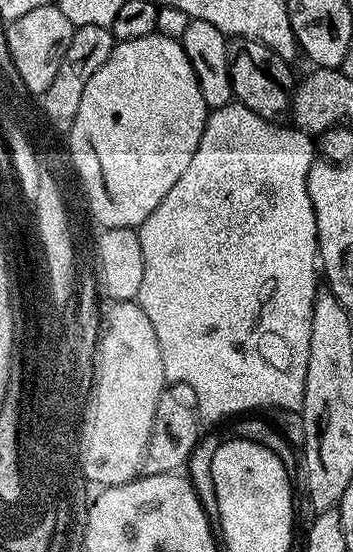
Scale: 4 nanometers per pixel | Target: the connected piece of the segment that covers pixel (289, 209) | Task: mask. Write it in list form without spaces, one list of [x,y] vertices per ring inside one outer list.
[[[230,103],[212,110],[205,120],[203,139],[199,139],[199,147],[187,171],[179,175],[175,187],[171,187],[171,191],[163,195],[163,203],[159,203],[159,207],[155,207],[155,211],[151,211],[151,215],[147,215],[145,222],[137,229],[139,243],[143,247],[143,287],[139,287],[136,300],[143,307],[143,311],[147,311],[151,327],[155,327],[155,339],[159,339],[159,351],[163,351],[166,382],[187,383],[187,387],[195,387],[196,412],[204,420],[206,417],[209,421],[221,421],[232,413],[245,415],[250,411],[265,411],[261,409],[267,408],[268,405],[273,409],[297,411],[303,403],[307,357],[311,351],[313,296],[319,288],[319,273],[315,268],[315,207],[307,191],[307,175],[315,163],[315,141],[310,134],[288,124],[281,124],[285,123],[255,115],[255,111],[240,103]]]

